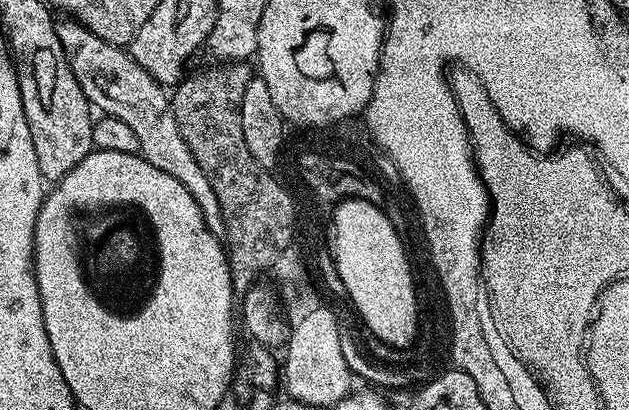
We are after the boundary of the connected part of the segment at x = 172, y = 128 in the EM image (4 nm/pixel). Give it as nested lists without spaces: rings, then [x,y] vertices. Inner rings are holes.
[[[61,18],[57,22],[56,32],[58,41],[62,41],[66,61],[78,85],[82,85],[82,93],[86,93],[88,102],[97,112],[126,121],[126,125],[130,125],[130,129],[134,129],[138,136],[139,154],[144,156],[144,160],[154,165],[154,169],[162,169],[162,173],[174,177],[174,181],[181,183],[202,209],[202,217],[204,224],[208,226],[208,232],[217,237],[223,236],[224,221],[218,198],[213,186],[210,185],[210,180],[182,137],[178,121],[172,112],[169,92],[157,83],[156,79],[150,77],[125,48],[102,41],[102,37],[90,33],[90,29],[86,29],[75,19]]]

